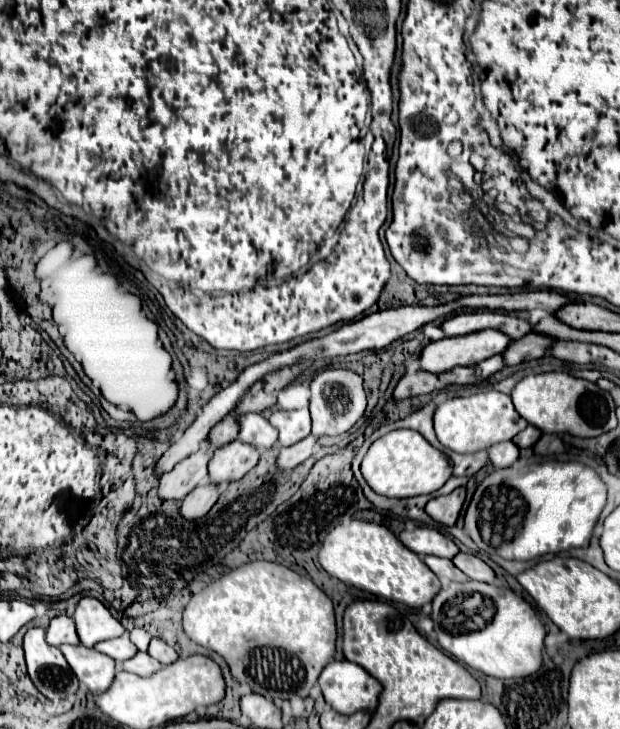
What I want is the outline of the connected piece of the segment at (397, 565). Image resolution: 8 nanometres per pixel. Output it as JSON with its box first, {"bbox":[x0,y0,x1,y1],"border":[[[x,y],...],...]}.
{"bbox":[319,513,441,609],"border":[[[345,513],[329,525],[319,553],[319,563],[329,575],[351,583],[361,591],[369,591],[389,601],[401,601],[413,609],[431,603],[441,589],[435,573],[431,573],[431,569],[423,565],[421,557],[407,549],[387,527],[355,519],[353,513]]]}

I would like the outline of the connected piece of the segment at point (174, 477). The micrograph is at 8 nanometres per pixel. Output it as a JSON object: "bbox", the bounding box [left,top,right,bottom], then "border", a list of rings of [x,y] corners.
{"bbox":[157,439,213,501],"border":[[[205,439],[197,453],[183,459],[181,463],[175,465],[173,471],[169,471],[161,477],[159,491],[157,491],[159,497],[163,501],[169,501],[169,499],[183,501],[183,497],[187,493],[191,493],[191,489],[195,489],[197,485],[205,485],[207,477],[209,477],[207,463],[211,457],[213,457],[213,447]]]}

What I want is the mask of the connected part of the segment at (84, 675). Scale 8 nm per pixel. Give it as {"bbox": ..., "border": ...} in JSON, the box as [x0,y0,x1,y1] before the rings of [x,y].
{"bbox":[59,645,115,693],"border":[[[61,645],[59,649],[63,651],[77,679],[87,683],[89,691],[103,693],[109,689],[115,677],[115,661],[111,657],[83,645]]]}

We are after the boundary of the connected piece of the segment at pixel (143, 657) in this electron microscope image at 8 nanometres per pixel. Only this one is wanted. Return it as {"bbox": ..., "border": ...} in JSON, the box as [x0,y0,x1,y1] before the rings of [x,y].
{"bbox":[123,653,161,677],"border":[[[137,653],[133,659],[123,661],[123,669],[125,669],[125,671],[131,671],[131,673],[135,673],[135,675],[147,677],[147,675],[159,671],[159,669],[161,669],[161,663],[155,661],[149,653]]]}

